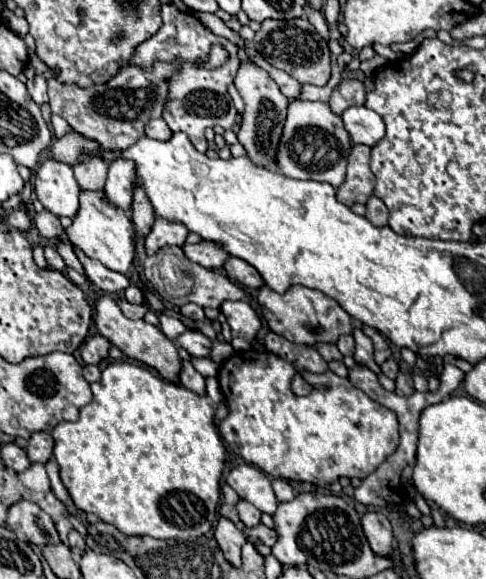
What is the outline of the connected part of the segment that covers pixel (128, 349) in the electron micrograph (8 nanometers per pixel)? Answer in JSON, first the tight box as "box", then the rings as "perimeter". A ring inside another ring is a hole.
{"box":[95,295,181,383],"perimeter":[[[103,295],[95,301],[95,325],[97,325],[97,331],[115,347],[119,347],[125,355],[129,355],[131,359],[137,359],[149,367],[153,367],[163,379],[167,381],[173,381],[177,383],[179,381],[179,371],[181,371],[181,359],[177,355],[177,347],[173,341],[169,341],[163,331],[155,325],[149,325],[145,323],[143,319],[139,321],[133,321],[133,319],[127,319],[121,309],[117,307],[117,303],[109,297],[109,295]]]}

